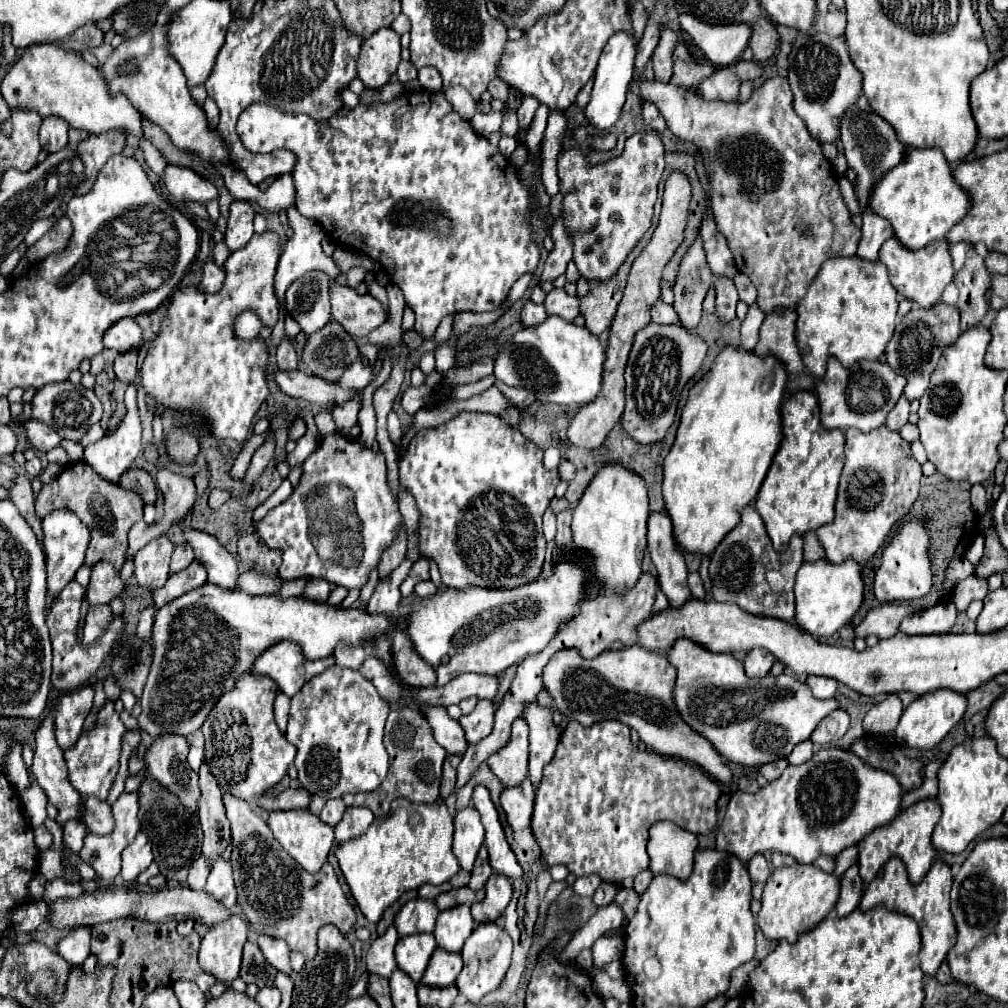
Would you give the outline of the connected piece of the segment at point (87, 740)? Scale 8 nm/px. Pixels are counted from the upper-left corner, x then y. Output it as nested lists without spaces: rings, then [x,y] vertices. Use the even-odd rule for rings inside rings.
[[[106,701],[98,709],[94,727],[90,731],[84,731],[72,749],[64,751],[64,761],[68,767],[68,779],[80,795],[94,795],[100,801],[106,799],[110,785],[112,785],[116,771],[118,771],[118,759],[122,753],[124,733],[126,733],[126,727],[122,725],[120,715],[116,713],[114,708],[114,703]]]

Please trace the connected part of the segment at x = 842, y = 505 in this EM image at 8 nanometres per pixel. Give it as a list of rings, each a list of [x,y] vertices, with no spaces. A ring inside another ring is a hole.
[[[880,427],[864,435],[858,429],[846,429],[846,463],[838,487],[836,517],[830,525],[822,525],[820,529],[816,529],[816,535],[826,551],[826,559],[832,563],[842,563],[846,557],[854,557],[860,565],[864,565],[886,541],[894,523],[898,523],[908,513],[910,505],[918,497],[920,477],[922,477],[922,467],[912,457],[910,443],[904,441],[896,431],[890,431],[888,427]]]

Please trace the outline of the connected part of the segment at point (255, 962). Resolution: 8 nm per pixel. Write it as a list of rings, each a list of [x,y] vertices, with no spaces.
[[[248,941],[244,945],[244,957],[242,957],[240,977],[246,983],[258,985],[260,989],[262,987],[272,987],[272,983],[274,983],[276,969],[264,959],[264,955],[260,955],[260,949],[252,941]]]

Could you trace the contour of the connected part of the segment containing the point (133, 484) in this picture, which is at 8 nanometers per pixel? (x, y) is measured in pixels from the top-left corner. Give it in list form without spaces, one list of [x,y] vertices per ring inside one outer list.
[[[130,469],[128,473],[124,473],[120,477],[118,485],[126,487],[126,489],[132,489],[134,493],[138,491],[138,495],[144,499],[144,503],[154,503],[156,501],[156,483],[152,481],[148,471],[144,471],[144,469]]]

